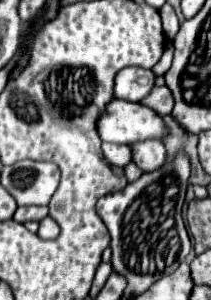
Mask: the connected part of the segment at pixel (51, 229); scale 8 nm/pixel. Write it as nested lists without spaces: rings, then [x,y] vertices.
[[[48,215],[40,221],[40,229],[38,229],[38,235],[42,239],[50,239],[50,237],[58,237],[58,223]]]

